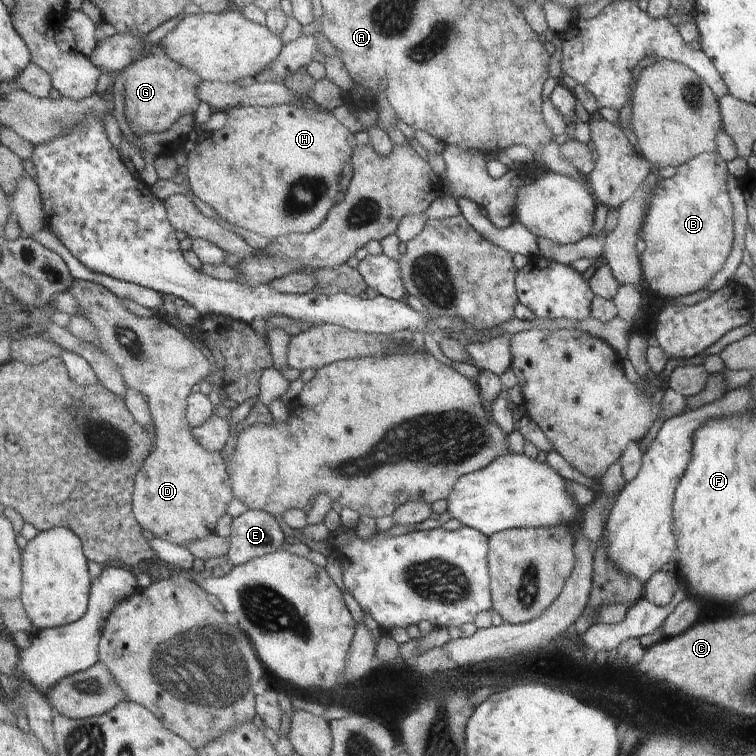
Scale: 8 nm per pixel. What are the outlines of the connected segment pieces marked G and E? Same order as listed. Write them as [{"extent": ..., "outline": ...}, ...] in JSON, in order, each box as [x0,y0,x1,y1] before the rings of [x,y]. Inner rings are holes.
[{"extent":[123,50,203,134],"outline":[[[161,50],[150,51],[123,70],[125,78],[125,115],[137,134],[162,133],[169,130],[181,116],[194,115],[201,98],[199,86],[203,78],[166,56]]]},{"extent":[228,509,286,566],"outline":[[[250,509],[232,520],[228,566],[243,565],[267,554],[282,551],[286,535],[270,513]]]}]

